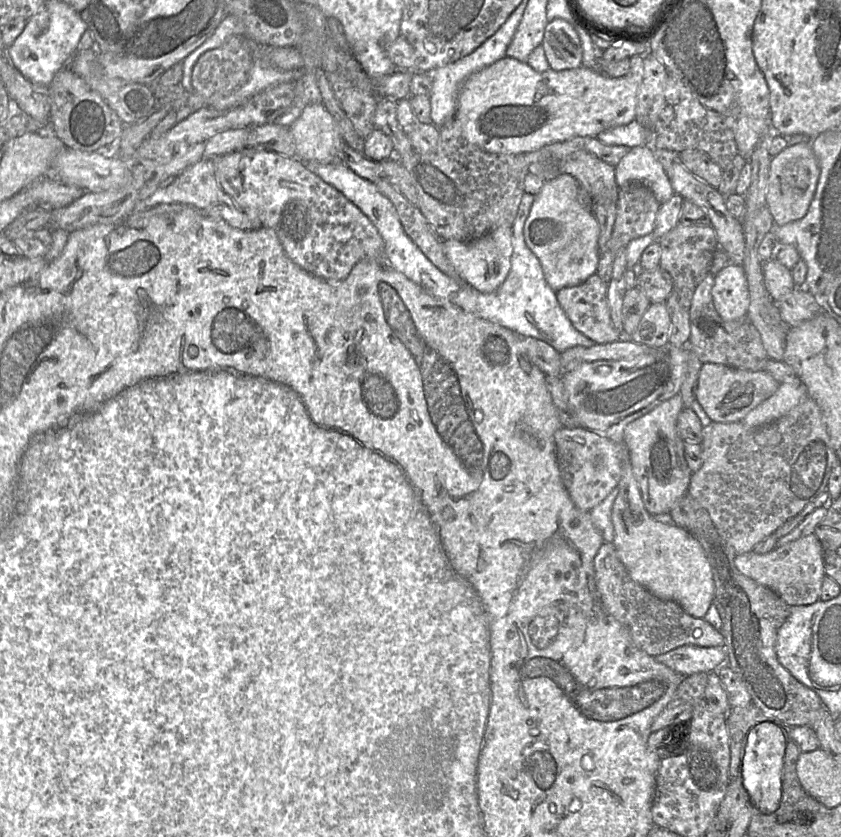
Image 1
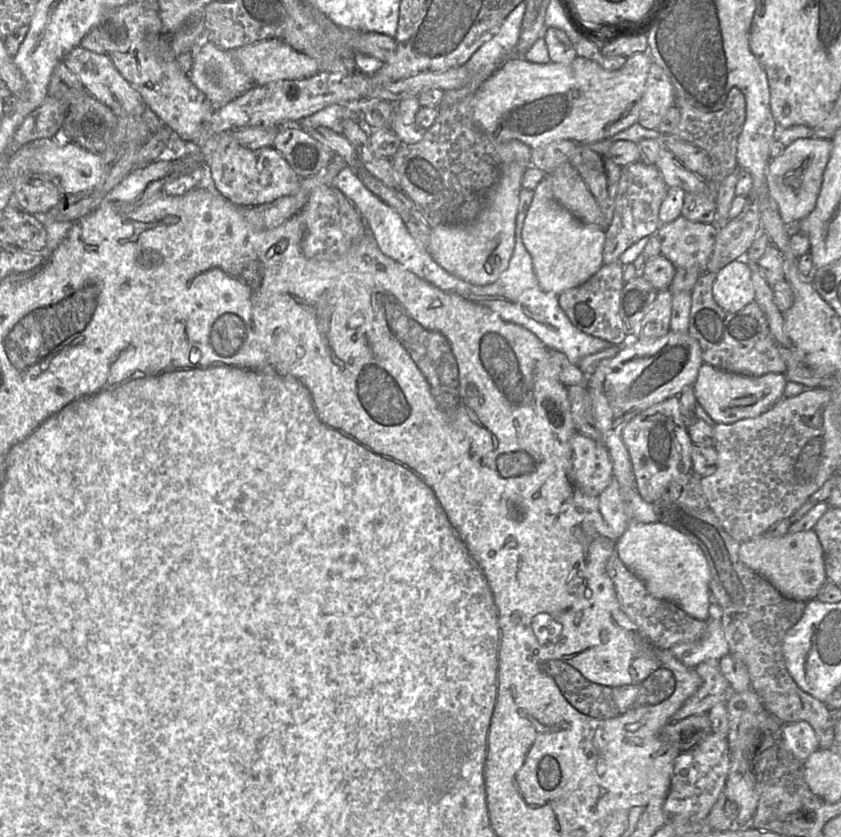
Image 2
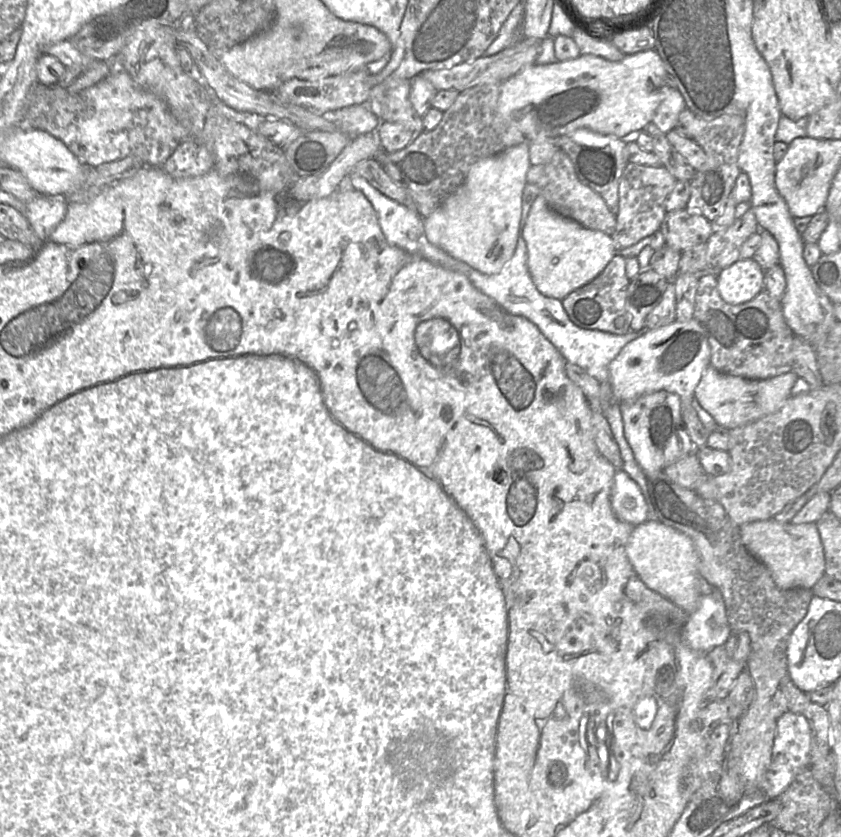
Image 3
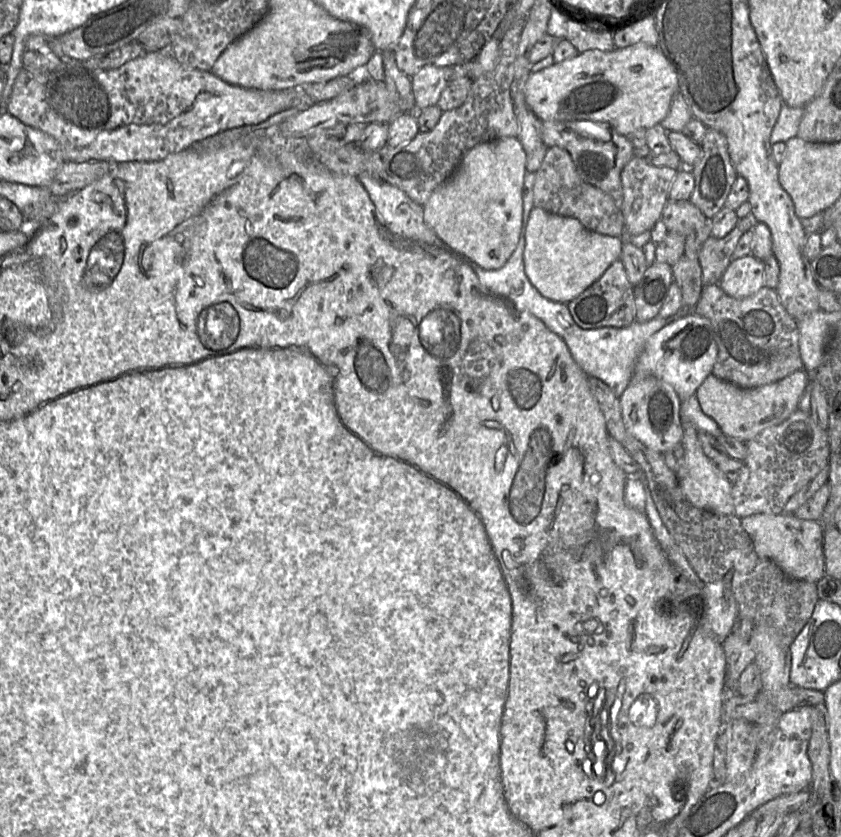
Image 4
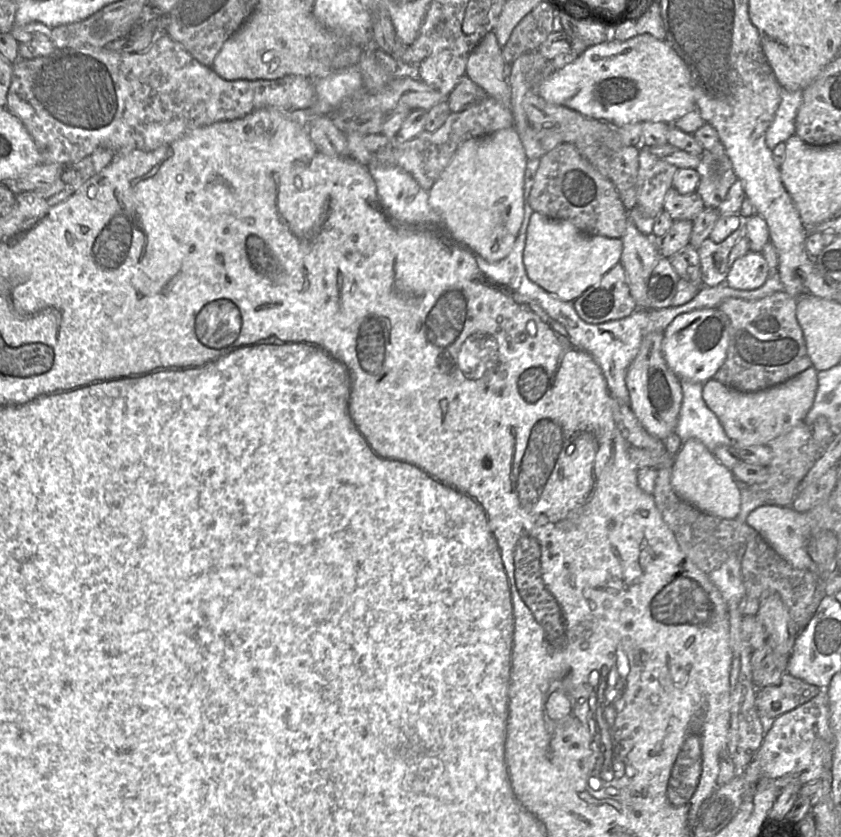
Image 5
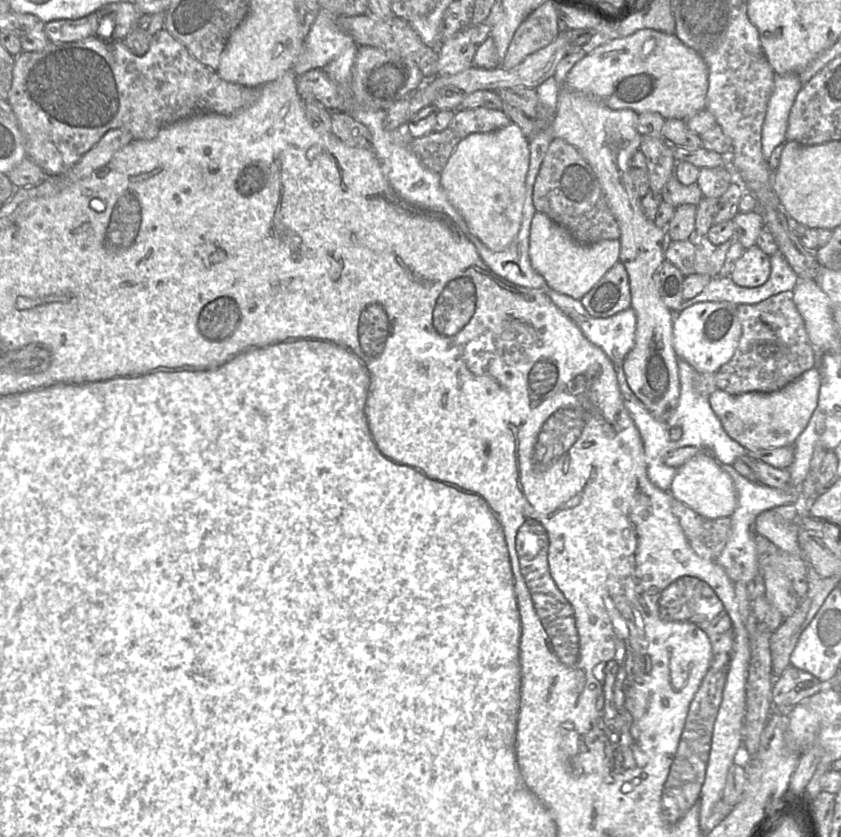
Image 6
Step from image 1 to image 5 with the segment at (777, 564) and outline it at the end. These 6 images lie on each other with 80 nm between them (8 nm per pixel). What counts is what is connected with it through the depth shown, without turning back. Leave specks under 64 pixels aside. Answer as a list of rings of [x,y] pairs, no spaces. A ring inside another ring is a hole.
[[[764,505],[753,510],[747,517],[748,526],[754,529],[777,554],[797,569],[815,570],[814,563],[807,550],[810,533],[805,513],[798,513],[792,507]]]

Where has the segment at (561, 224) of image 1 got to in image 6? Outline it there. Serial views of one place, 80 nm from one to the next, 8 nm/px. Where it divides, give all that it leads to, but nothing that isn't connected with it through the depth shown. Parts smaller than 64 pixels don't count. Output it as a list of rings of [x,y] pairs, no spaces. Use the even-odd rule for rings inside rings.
[[[536,212],[531,222],[529,257],[533,269],[554,291],[580,300],[619,261],[620,240],[602,240],[585,245],[577,242],[569,231]]]

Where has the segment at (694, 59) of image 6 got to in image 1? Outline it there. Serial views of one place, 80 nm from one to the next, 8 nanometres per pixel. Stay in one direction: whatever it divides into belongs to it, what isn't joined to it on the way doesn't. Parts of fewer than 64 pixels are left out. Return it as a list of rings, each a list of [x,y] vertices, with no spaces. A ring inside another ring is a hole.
[[[634,55],[630,57],[629,64],[629,72],[625,76],[611,78],[583,65],[562,71],[549,68],[537,72],[527,62],[505,57],[464,81],[458,96],[455,119],[460,123],[468,142],[493,154],[528,153],[574,137],[596,137],[600,132],[635,119],[637,96],[644,74],[643,59]]]

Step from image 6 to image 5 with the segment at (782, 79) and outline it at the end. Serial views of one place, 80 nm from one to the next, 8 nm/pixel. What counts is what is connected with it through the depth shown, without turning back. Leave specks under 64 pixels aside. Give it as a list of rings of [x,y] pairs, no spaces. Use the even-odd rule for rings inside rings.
[[[781,87],[780,103],[765,136],[766,144],[772,151],[777,144],[786,142],[795,135],[795,121],[803,99],[802,92]]]

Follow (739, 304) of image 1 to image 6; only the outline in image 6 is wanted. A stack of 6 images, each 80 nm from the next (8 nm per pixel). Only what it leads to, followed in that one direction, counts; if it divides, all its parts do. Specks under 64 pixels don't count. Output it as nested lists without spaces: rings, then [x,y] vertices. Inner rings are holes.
[[[755,245],[745,250],[736,261],[730,278],[740,287],[756,288],[766,283],[770,273],[770,256]]]

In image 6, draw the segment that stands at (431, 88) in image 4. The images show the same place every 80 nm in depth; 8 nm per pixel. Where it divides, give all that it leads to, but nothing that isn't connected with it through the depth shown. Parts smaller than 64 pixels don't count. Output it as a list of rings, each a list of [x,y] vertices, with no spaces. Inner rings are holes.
[[[466,31],[444,40],[439,49],[437,75],[458,74],[472,66],[477,47]]]

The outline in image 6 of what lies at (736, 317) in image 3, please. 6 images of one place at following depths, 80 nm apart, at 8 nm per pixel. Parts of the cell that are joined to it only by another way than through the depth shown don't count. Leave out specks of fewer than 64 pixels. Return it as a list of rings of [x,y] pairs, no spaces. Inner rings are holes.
[[[792,291],[782,292],[758,304],[737,305],[736,309],[742,333],[732,358],[715,372],[718,389],[731,395],[770,393],[782,389],[815,367],[814,348],[809,341],[804,320],[795,306]]]

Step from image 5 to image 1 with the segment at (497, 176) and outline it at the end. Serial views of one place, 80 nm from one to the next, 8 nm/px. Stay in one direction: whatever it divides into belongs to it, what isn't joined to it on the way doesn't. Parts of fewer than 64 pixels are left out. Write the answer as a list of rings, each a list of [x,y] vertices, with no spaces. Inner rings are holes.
[[[500,226],[472,241],[443,241],[444,253],[461,276],[463,282],[479,292],[494,292],[508,276],[513,254],[512,226]]]

